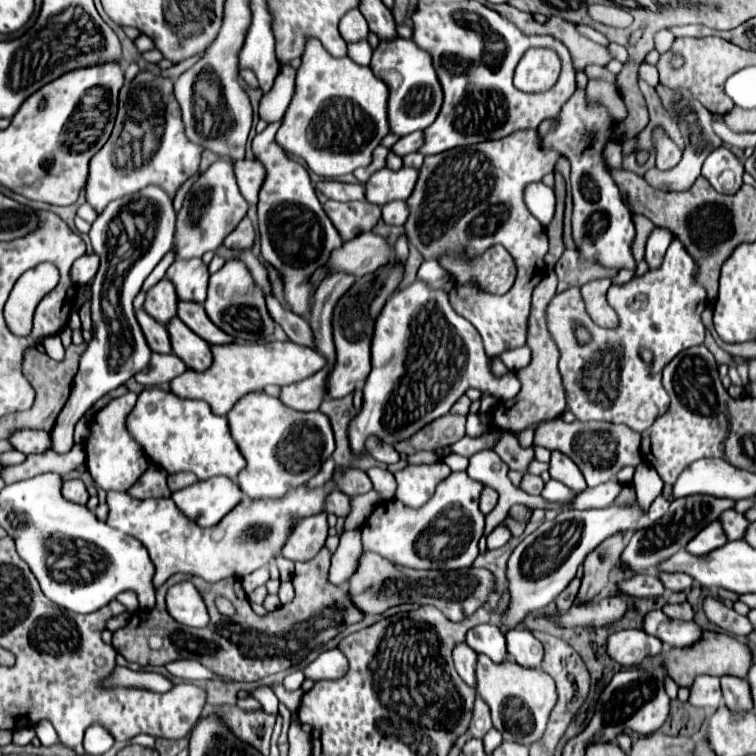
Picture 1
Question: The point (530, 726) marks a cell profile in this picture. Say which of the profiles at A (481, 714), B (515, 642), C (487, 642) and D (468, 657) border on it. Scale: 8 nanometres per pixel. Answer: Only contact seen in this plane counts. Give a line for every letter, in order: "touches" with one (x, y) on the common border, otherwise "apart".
A: touches (488, 708)
B: touches (522, 665)
C: touches (491, 658)
D: touches (474, 670)

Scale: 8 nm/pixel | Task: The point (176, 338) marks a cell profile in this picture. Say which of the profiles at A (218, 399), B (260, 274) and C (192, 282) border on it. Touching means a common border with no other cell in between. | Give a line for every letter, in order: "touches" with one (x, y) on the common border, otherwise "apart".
A: touches (206, 367)
B: apart
C: apart

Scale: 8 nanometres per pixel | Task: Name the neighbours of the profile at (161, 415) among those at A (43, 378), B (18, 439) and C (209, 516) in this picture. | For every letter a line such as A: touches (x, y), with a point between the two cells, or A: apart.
A: apart
B: apart
C: touches (217, 475)

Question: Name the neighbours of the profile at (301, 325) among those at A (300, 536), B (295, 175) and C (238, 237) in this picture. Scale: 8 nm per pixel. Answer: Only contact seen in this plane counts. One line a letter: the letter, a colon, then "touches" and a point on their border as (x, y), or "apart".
A: apart
B: touches (298, 314)
C: apart

